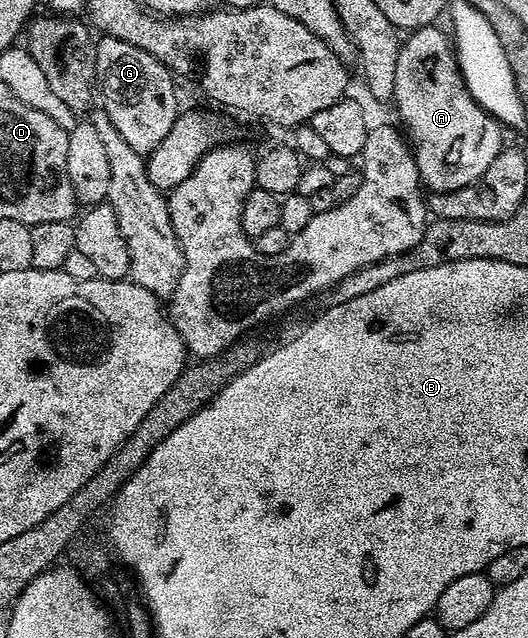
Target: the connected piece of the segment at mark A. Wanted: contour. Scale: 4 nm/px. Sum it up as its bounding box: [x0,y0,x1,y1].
[393,24,503,193]

